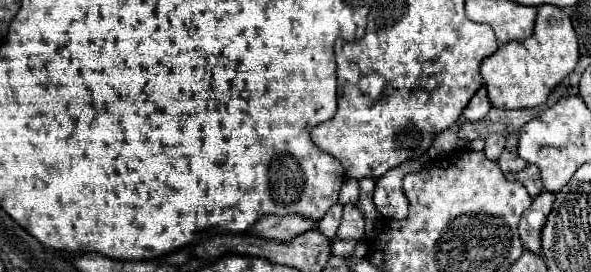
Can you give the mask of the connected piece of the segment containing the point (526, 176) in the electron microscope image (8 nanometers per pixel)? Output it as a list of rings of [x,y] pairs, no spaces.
[[[527,164],[527,168],[521,170],[519,174],[509,174],[509,178],[519,182],[519,184],[523,184],[533,198],[537,194],[541,194],[541,190],[543,190],[543,184],[541,184],[541,178],[539,178],[539,170],[535,166],[531,166],[531,164]]]

